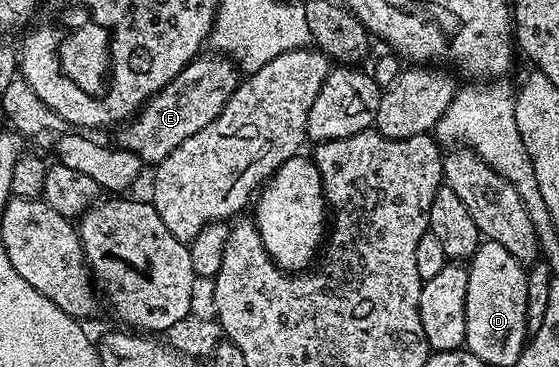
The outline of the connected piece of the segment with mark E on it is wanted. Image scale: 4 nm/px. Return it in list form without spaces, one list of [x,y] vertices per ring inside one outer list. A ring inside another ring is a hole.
[[[197,56],[181,73],[174,75],[166,87],[159,89],[135,115],[115,130],[114,141],[119,148],[138,155],[141,162],[159,163],[174,151],[174,147],[186,143],[190,135],[198,135],[206,123],[218,119],[238,84],[238,69],[227,56],[204,56]]]

